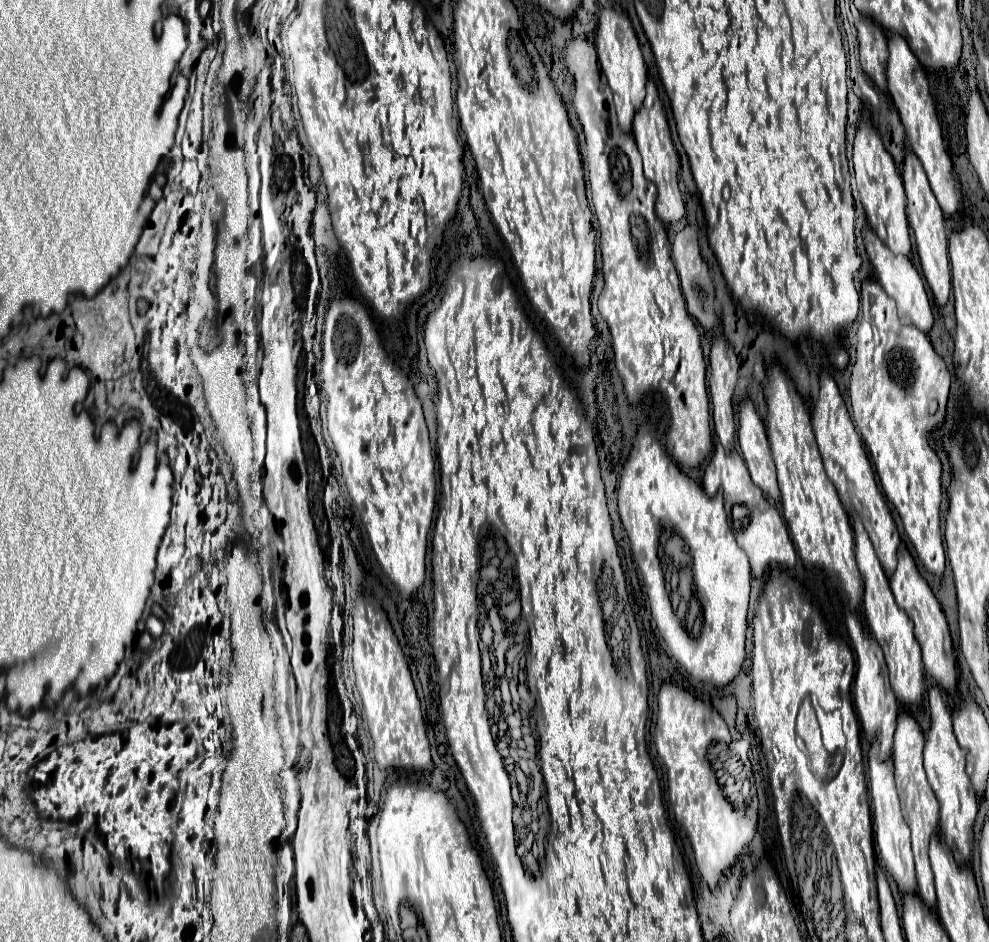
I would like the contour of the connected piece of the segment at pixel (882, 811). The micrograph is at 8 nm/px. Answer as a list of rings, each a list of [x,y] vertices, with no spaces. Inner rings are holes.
[[[873,742],[869,750],[869,796],[871,796],[871,808],[873,808],[873,826],[875,826],[875,844],[879,850],[881,860],[885,862],[885,868],[895,878],[901,892],[917,892],[915,882],[915,862],[911,852],[911,834],[909,826],[903,820],[901,804],[895,788],[895,772],[893,772],[893,760],[881,760],[879,758],[879,744]]]

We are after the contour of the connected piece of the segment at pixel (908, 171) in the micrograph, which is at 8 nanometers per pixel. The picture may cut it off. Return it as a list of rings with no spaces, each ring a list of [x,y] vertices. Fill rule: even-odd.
[[[907,148],[905,162],[903,162],[903,184],[907,192],[907,220],[909,226],[915,232],[915,242],[917,242],[917,252],[921,258],[921,268],[927,278],[927,284],[937,300],[939,306],[945,306],[951,294],[951,266],[949,266],[949,252],[947,252],[947,234],[943,226],[943,212],[937,204],[937,198],[931,192],[931,186],[925,170],[921,168],[921,160],[913,156],[913,150]]]

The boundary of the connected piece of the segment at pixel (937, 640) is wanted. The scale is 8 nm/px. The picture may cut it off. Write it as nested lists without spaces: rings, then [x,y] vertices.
[[[903,544],[899,548],[899,564],[895,574],[889,578],[891,584],[891,592],[895,596],[895,602],[899,608],[903,608],[907,612],[907,616],[913,620],[915,624],[915,638],[921,646],[923,652],[923,664],[925,664],[925,672],[935,678],[939,682],[941,688],[945,688],[947,692],[955,692],[957,690],[957,670],[955,670],[955,656],[953,656],[953,644],[951,644],[951,634],[949,634],[949,626],[945,620],[945,614],[941,610],[941,604],[937,602],[937,598],[933,596],[929,584],[923,580],[923,576],[917,570],[917,564],[911,556],[911,552],[907,550],[907,546]]]

